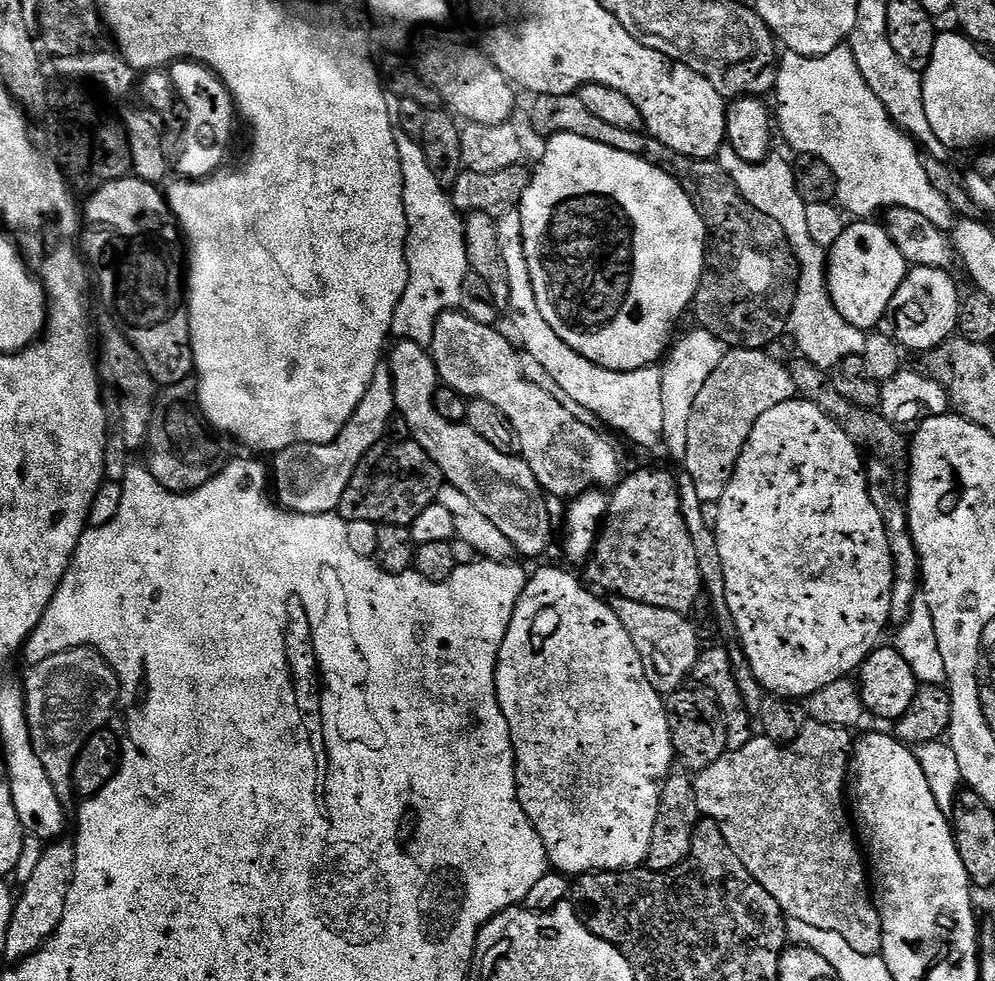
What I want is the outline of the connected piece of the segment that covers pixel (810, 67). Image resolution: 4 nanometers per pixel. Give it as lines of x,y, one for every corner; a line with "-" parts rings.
848,46
835,48
830,54
818,56
815,58
802,58
796,52
785,51
778,60
778,71
776,73
775,95
780,95
780,116
778,112
778,132
784,135
784,140
790,147
800,156
816,156
822,162
826,162
826,166
830,166
830,170
836,179
836,200
839,207
843,209
849,217
852,218
872,218
877,214
883,213
889,208
905,208
906,210
915,210
917,214
922,214
930,222
934,222
934,226
945,230
951,229
954,224
954,213
947,201
941,199
938,193
933,192
930,181
926,178
926,170
924,169
924,161
922,159
921,149
918,147
916,140
907,134
903,128
892,120
888,115
886,106
878,100
874,91
870,90
870,86
866,84
866,80
862,76
862,72
858,68
854,54

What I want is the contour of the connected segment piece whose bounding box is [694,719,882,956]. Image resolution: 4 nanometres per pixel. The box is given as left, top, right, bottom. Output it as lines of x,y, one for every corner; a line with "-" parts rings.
805,719
802,734
798,734
798,738
794,738
792,744
775,744
762,734
753,735
752,740
746,746
742,746
742,750
725,751
724,755
718,758
718,762
706,766
706,770
695,773
696,801
701,817
705,820
713,820
718,830
722,830
722,838
730,842
730,850
734,850
734,854
742,858
742,866
746,866
746,870
750,870
750,874
760,883
762,890
766,890
766,894
770,894
770,898
778,902
778,906
788,920
807,922
810,926
818,926
818,930
830,930
830,934
839,934
841,938
846,938
846,942
854,950
858,950
858,954
879,956
882,946
880,912
876,908
876,901
870,891
870,872
866,867
866,856
858,843
858,836
854,831
853,821
850,819
850,808
846,803
846,785
854,747
852,735
849,729
826,726
822,722
810,719

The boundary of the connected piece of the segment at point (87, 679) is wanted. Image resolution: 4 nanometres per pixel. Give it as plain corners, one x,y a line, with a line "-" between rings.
71,648
59,652
54,654
54,658
46,658
46,662
31,665
27,671
28,677
23,677
22,683
30,742
58,798
68,806
74,800
74,762
88,736
109,727
118,708
120,680
106,658
92,648

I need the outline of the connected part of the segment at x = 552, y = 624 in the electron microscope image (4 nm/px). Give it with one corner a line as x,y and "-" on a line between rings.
540,568
536,573
533,571
510,618
510,626
506,630
506,638
496,663
496,697
510,726
516,759
518,802
522,802
526,818
530,818
534,830
538,830
538,838
542,838
542,846
546,846
549,865
569,878
582,876
585,872
622,872
641,867
647,861
650,838
654,838
654,821
658,818
662,786
674,768
665,697
656,692
654,686
650,686
642,658
638,658
638,650
634,650
634,642
630,642
630,634
626,634
626,626
622,626
618,614
614,614
611,603
607,599
599,600
595,596
597,593
591,587
588,588
580,585
578,577
560,568

